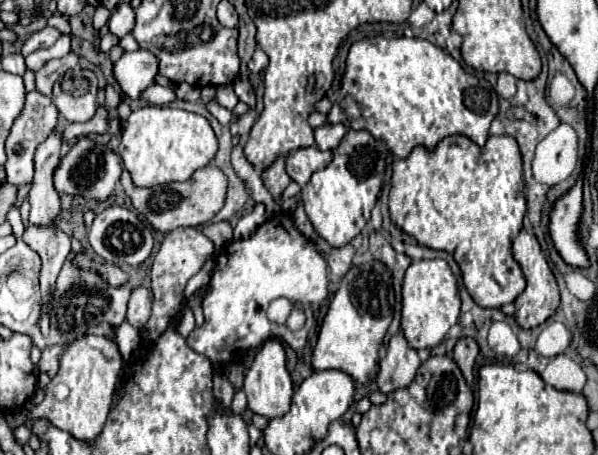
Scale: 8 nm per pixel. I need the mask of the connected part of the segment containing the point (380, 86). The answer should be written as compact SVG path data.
M372 37L356 41L346 57L346 73L342 79L340 95L328 113L330 123L342 123L348 129L366 129L372 137L382 139L386 147L400 159L406 159L418 145L432 151L444 137L464 135L476 145L484 145L488 139L488 127L498 113L498 95L486 79L466 73L456 59L446 55L440 47L426 39L386 39Z

